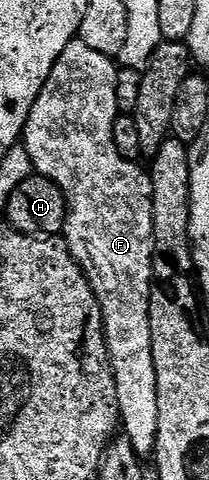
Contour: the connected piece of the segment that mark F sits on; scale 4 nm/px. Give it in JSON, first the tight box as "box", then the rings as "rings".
{"box":[23,38,159,458],"rings":[[[80,38],[72,40],[59,54],[59,62],[51,70],[39,98],[35,98],[35,106],[31,106],[31,114],[25,123],[23,133],[23,147],[33,160],[33,170],[38,176],[46,176],[51,182],[55,182],[63,190],[65,201],[69,207],[69,213],[65,219],[65,231],[63,239],[69,245],[69,252],[75,258],[75,262],[85,271],[85,277],[89,279],[91,290],[101,307],[103,314],[103,326],[105,327],[105,337],[107,338],[107,350],[111,358],[111,366],[115,374],[115,390],[119,390],[119,414],[121,415],[121,428],[123,435],[135,446],[135,454],[142,458],[149,458],[156,453],[157,435],[159,434],[159,394],[157,393],[157,383],[155,382],[155,354],[151,354],[151,290],[153,289],[153,183],[148,171],[140,163],[124,160],[115,150],[115,138],[111,138],[111,130],[115,126],[119,115],[116,104],[116,80],[119,71],[114,57],[99,54],[99,50],[91,50],[87,42]]]}

